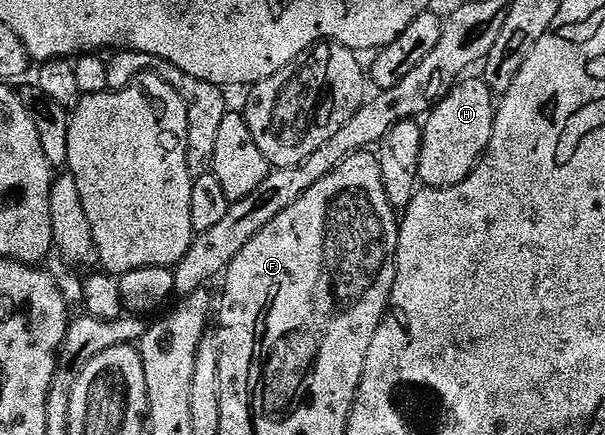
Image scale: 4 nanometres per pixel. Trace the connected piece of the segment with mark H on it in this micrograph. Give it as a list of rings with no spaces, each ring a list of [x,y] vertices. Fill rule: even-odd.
[[[463,79],[447,96],[430,109],[422,124],[422,149],[418,179],[428,188],[456,186],[472,174],[481,160],[488,142],[492,142],[496,97],[485,79]]]

